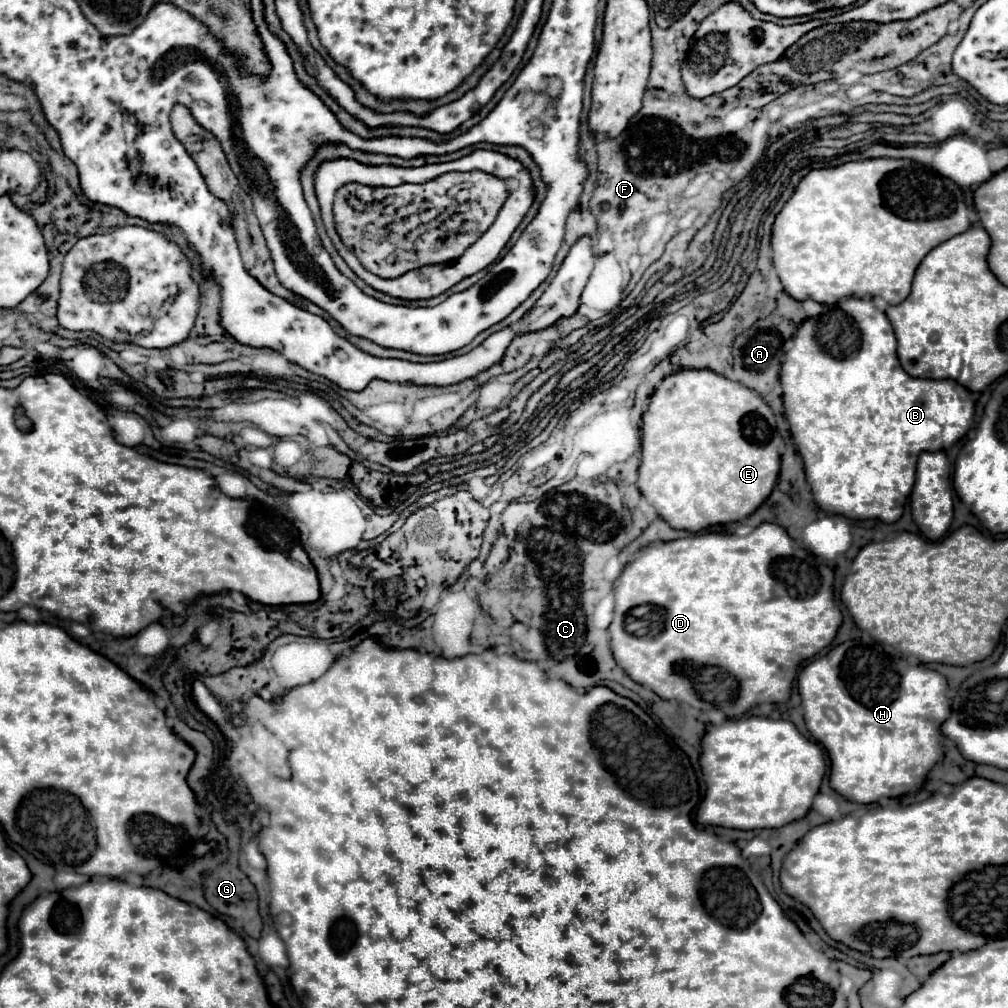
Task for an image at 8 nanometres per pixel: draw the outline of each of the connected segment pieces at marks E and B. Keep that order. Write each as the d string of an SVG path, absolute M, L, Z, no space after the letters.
M679 370L679 372L673 372L661 380L661 384L655 388L655 392L649 398L647 412L643 414L643 432L641 432L643 458L641 458L641 466L639 466L641 480L637 480L637 488L647 498L647 502L657 510L657 514L673 528L699 532L707 526L737 522L737 520L751 516L771 494L771 490L777 482L777 476L779 476L779 444L781 444L781 436L775 426L775 416L773 416L769 404L759 394L755 394L751 388L747 388L739 382L727 380L725 376L721 376L713 370Z
M847 298L841 300L833 306L827 306L823 314L807 318L799 330L795 332L795 338L791 338L785 346L785 362L781 364L781 386L783 386L783 406L785 406L785 416L791 424L793 440L797 444L799 454L803 456L805 464L805 474L807 482L813 490L815 502L825 510L833 514L841 514L847 518L855 520L869 520L869 518L879 518L883 522L895 522L903 514L903 506L907 496L911 494L913 482L915 482L915 462L921 452L937 452L937 450L947 450L951 448L959 438L967 434L971 428L971 418L973 418L973 400L969 396L969 390L961 386L955 380L927 380L927 378L911 378L901 366L897 358L897 342L895 334L891 328L891 322L887 320L885 312L877 310L871 300L861 300L861 298Z

